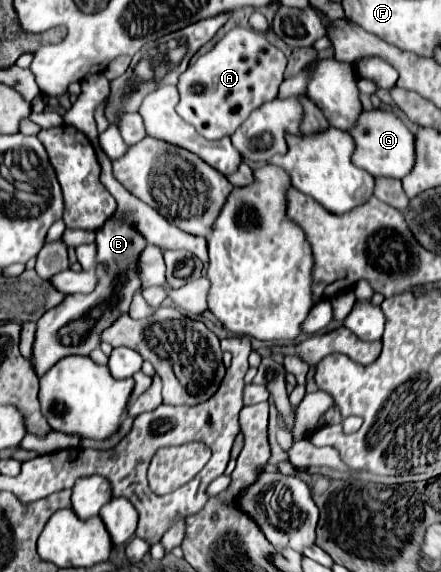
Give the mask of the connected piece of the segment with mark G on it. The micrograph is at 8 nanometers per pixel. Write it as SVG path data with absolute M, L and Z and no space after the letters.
M385 110L365 112L363 120L359 120L359 128L351 132L355 138L355 166L367 170L375 178L397 178L403 180L415 166L415 136L409 128L393 114Z

